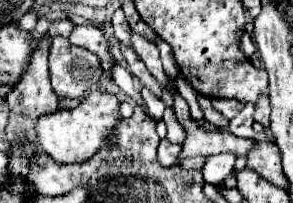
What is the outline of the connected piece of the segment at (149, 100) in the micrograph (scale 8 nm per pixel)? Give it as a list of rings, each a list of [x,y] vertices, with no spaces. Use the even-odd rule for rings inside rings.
[[[147,88],[141,90],[141,96],[144,99],[146,109],[148,107],[149,114],[156,119],[161,119],[162,110],[165,108],[162,100],[153,95]]]

